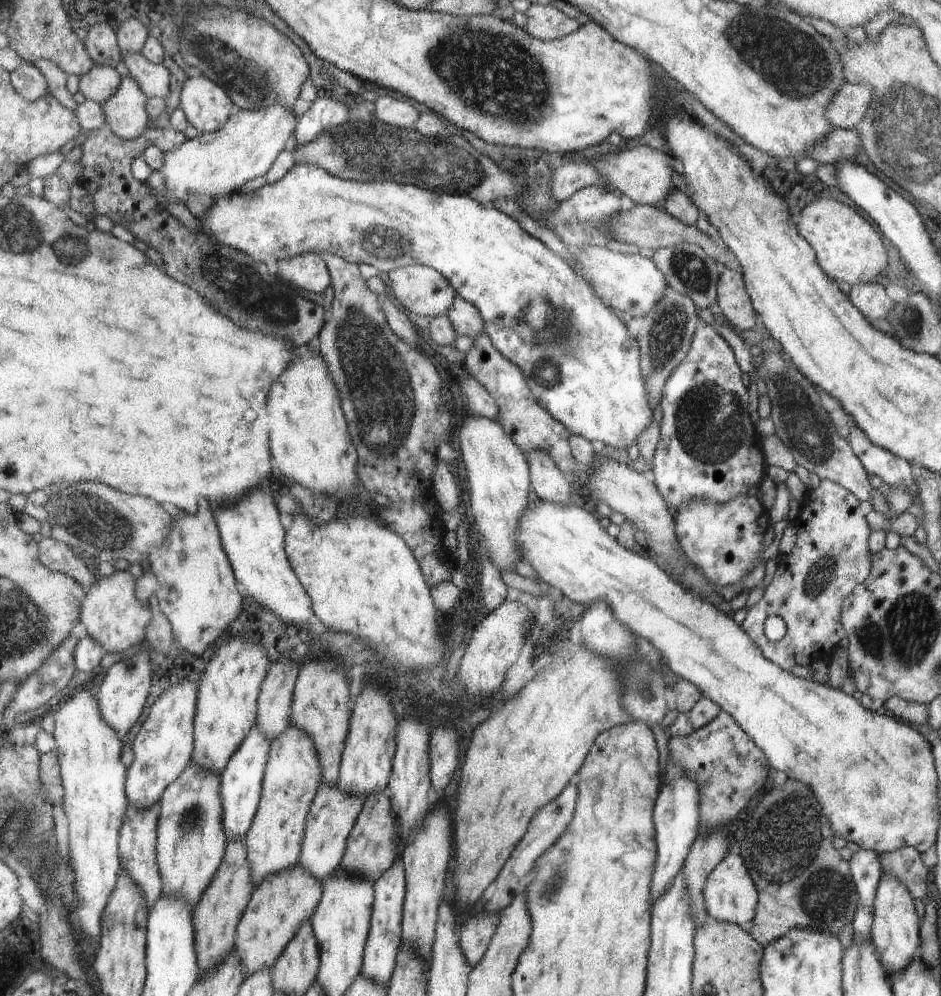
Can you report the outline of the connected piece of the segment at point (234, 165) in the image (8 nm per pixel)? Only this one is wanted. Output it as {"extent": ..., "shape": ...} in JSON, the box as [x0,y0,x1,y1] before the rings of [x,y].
{"extent":[161,102,296,203],"shape":[[[276,102],[272,106],[260,106],[254,110],[242,108],[220,131],[200,133],[197,137],[188,139],[182,148],[167,151],[166,166],[162,168],[161,172],[165,176],[170,200],[186,203],[192,194],[206,194],[215,200],[224,198],[224,196],[231,196],[239,192],[246,182],[264,176],[270,170],[270,166],[274,164],[276,156],[284,150],[286,140],[292,136],[294,116],[296,116],[294,111],[286,110],[280,102]]]}

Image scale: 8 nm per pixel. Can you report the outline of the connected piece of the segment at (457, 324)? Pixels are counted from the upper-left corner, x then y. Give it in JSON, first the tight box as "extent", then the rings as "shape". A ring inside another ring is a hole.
{"extent":[446,297,483,339],"shape":[[[456,297],[446,316],[459,336],[469,336],[474,339],[474,336],[483,332],[481,312],[462,297]]]}

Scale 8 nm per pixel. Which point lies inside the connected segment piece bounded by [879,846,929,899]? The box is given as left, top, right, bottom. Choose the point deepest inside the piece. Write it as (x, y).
(904, 864)

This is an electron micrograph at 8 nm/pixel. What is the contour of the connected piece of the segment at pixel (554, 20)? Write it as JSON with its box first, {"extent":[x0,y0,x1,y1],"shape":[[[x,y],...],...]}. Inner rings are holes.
{"extent":[525,4,580,41],"shape":[[[532,4],[525,12],[525,31],[536,40],[553,41],[580,30],[577,19],[546,5]]]}

